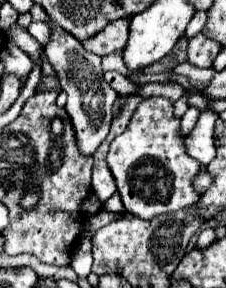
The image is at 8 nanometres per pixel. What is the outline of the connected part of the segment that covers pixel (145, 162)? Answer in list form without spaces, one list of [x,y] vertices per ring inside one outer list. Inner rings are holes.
[[[147,97],[133,113],[131,123],[127,125],[125,133],[115,137],[109,145],[107,165],[117,181],[117,189],[119,189],[121,201],[125,205],[125,211],[133,213],[135,217],[151,219],[151,217],[167,213],[167,211],[179,211],[179,209],[191,207],[201,199],[201,195],[191,185],[191,181],[199,173],[201,165],[185,153],[185,145],[183,145],[185,137],[179,135],[179,123],[181,123],[181,119],[173,117],[173,101],[169,101],[165,97]]]

